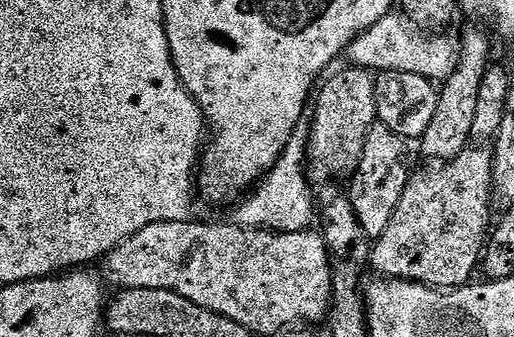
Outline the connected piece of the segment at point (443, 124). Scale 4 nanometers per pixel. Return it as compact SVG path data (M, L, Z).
M486 42L461 43L458 63L454 74L448 76L441 83L436 114L432 118L427 130L423 132L420 145L428 157L434 158L439 163L451 162L460 152L471 145L472 120L476 115L476 104L480 98L481 81L484 80L485 72L490 58L490 46Z

